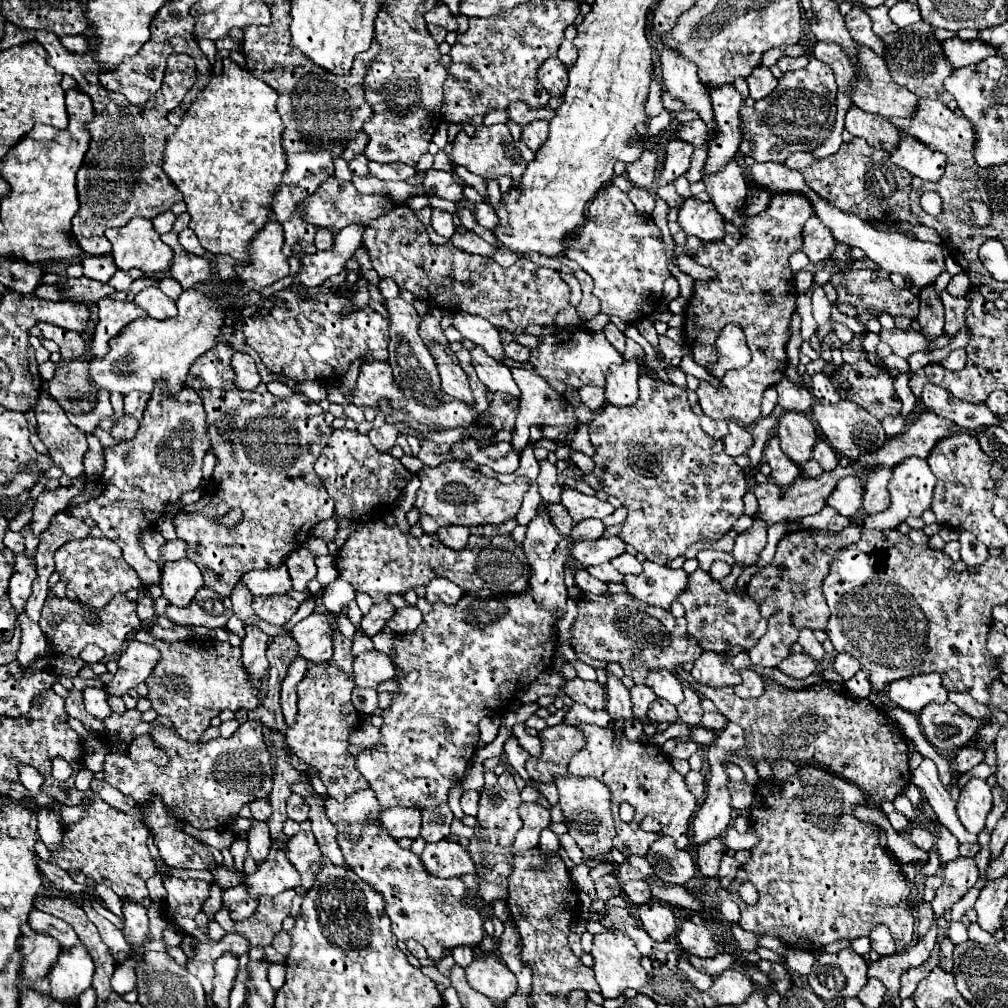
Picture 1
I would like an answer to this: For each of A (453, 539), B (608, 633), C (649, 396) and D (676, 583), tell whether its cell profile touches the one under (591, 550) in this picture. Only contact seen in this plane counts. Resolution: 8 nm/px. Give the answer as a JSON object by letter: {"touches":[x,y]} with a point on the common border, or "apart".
{"A":"apart","B":"apart","C":{"touches":[621,539]},"D":"apart"}

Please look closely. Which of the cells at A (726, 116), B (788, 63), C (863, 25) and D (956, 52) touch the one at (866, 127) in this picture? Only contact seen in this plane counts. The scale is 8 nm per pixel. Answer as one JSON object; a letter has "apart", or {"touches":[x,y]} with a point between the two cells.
{"A":"apart","B":"apart","C":"apart","D":"apart"}

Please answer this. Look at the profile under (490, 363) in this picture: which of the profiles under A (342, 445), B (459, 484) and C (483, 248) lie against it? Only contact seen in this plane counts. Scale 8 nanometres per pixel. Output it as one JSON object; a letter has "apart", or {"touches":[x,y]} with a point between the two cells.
{"A":"apart","B":"apart","C":"apart"}

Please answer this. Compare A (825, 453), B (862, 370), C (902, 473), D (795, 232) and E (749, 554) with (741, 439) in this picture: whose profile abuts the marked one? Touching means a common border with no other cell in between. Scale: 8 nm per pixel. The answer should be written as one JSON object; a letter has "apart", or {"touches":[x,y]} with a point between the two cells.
{"A":"apart","B":"apart","C":"apart","D":{"touches":[739,424]},"E":"apart"}

